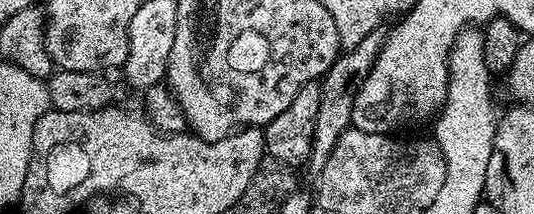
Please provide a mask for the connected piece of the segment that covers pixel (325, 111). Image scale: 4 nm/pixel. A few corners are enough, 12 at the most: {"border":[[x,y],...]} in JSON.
{"border":[[377,28],[321,78],[310,168],[321,171],[383,49]]}

